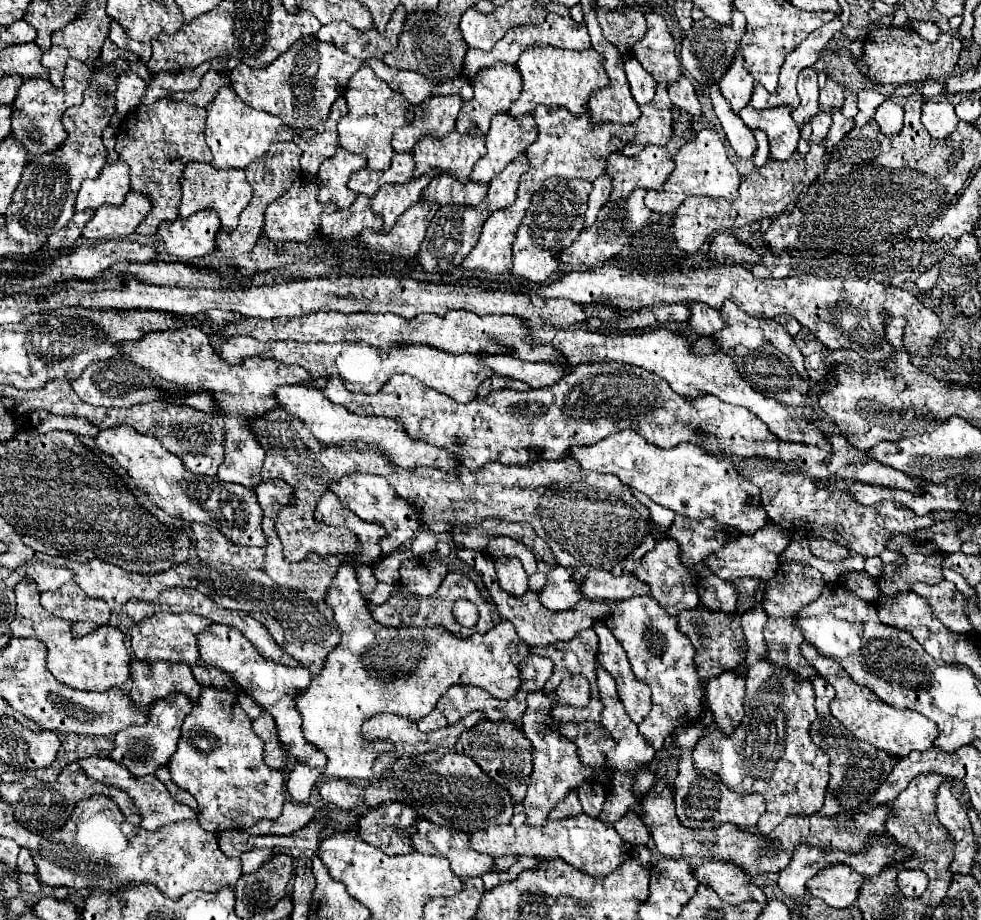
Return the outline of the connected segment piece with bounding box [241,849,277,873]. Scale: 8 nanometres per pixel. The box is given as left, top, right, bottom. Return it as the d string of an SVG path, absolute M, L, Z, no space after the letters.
M251 849L241 855L243 861L243 873L253 873L255 867L259 867L263 861L267 861L271 855L275 855L275 849Z

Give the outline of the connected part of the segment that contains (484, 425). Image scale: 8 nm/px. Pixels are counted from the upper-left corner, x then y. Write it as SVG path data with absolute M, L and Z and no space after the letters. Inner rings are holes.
M581 363L579 367L573 367L571 373L555 387L543 387L543 389L531 389L525 393L503 389L503 391L491 391L485 399L475 397L469 403L455 403L453 399L447 399L447 395L425 387L411 375L393 375L387 385L375 393L375 395L363 395L363 393L351 393L343 387L343 381L337 375L329 377L327 387L323 389L323 395L337 403L347 407L349 411L357 415L383 415L397 419L405 425L407 433L411 437L425 439L431 445L453 449L457 457L461 457L463 465L471 471L479 471L489 461L499 461L503 465L523 465L529 461L529 447L541 449L543 459L563 459L569 453L569 447L575 445L593 445L601 441L603 437L621 431L621 429L633 429L641 437L645 437L649 443L671 449L681 441L695 443L703 447L711 457L719 461L729 461L735 465L739 475L749 479L761 489L761 501L765 505L767 515L800 538L825 537L829 541L843 541L843 545L863 557L875 557L883 549L887 549L887 541L891 535L913 535L913 529L907 527L907 521L917 519L917 515L903 507L895 505L891 501L883 501L877 505L859 505L855 499L847 495L847 491L831 491L831 487L815 487L815 479L847 479L847 481L861 481L881 487L893 487L893 489L907 489L907 491L919 491L919 483L923 479L913 475L903 475L901 471L895 471L893 467L875 463L875 459L869 457L867 451L859 451L841 435L833 435L831 439L831 451L811 447L811 445L799 445L799 443L783 443L781 439L775 439L771 431L767 431L767 425L757 419L757 415L751 415L747 409L723 403L721 399L715 399L715 395L699 395L699 399L683 399L681 395L675 395L671 387L667 387L665 379L659 379L655 373L649 373L641 367L627 365L627 363ZM459 441L461 447L453 447L453 443Z

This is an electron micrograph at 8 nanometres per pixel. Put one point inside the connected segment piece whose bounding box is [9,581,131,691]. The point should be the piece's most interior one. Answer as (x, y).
(99, 660)

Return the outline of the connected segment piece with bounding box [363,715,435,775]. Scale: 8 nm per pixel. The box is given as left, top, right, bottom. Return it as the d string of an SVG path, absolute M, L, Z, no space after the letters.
M375 715L363 725L363 737L367 739L391 739L395 743L395 751L389 755L381 755L375 763L375 775L381 775L399 759L399 755L427 755L427 751L433 751L435 745L431 745L429 737L421 731L417 731L417 723L399 715Z

